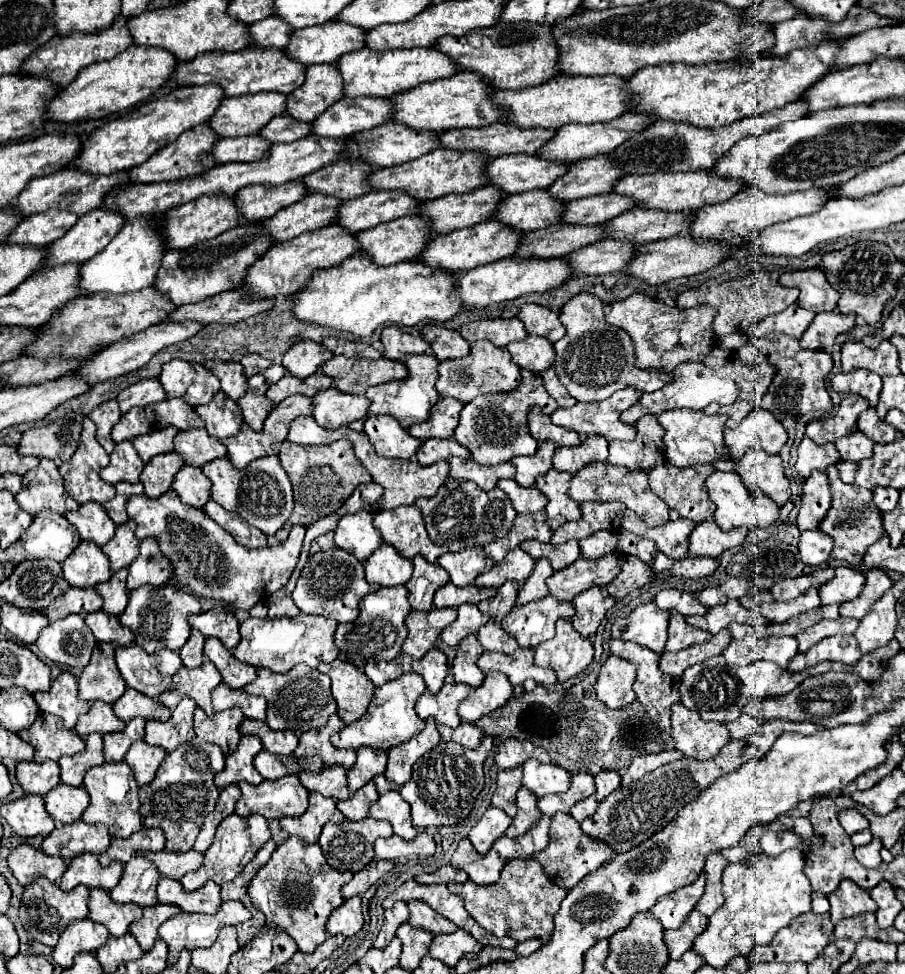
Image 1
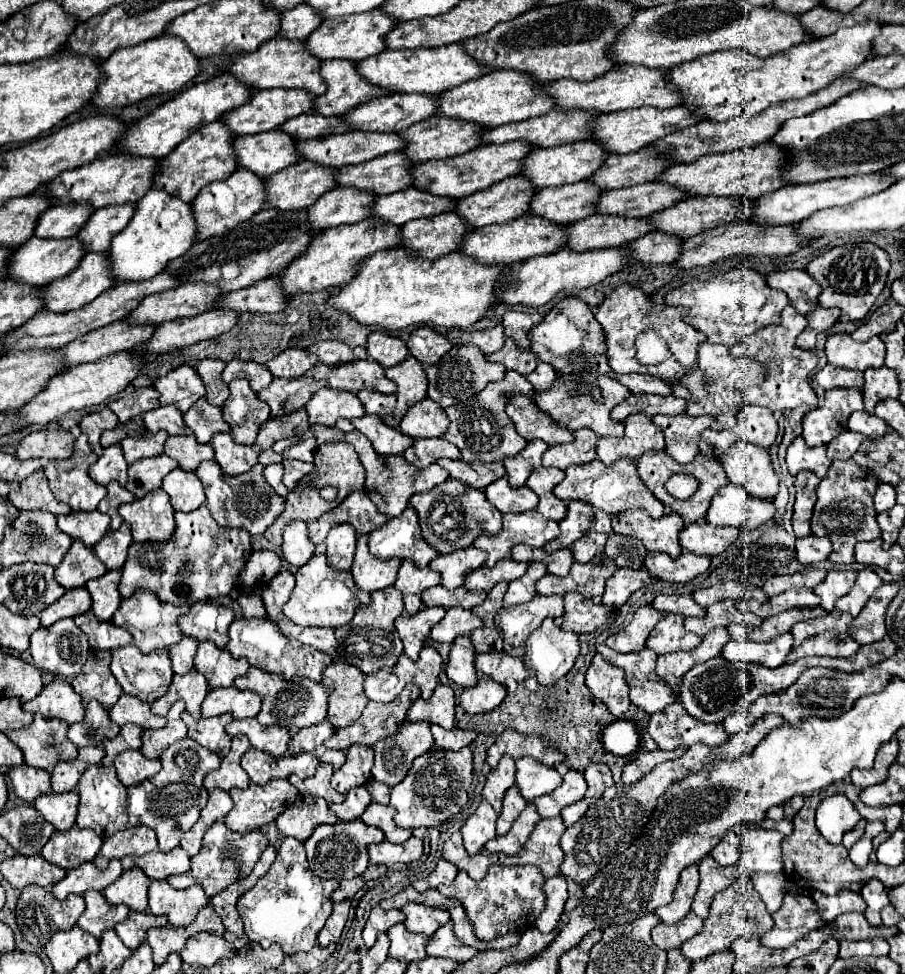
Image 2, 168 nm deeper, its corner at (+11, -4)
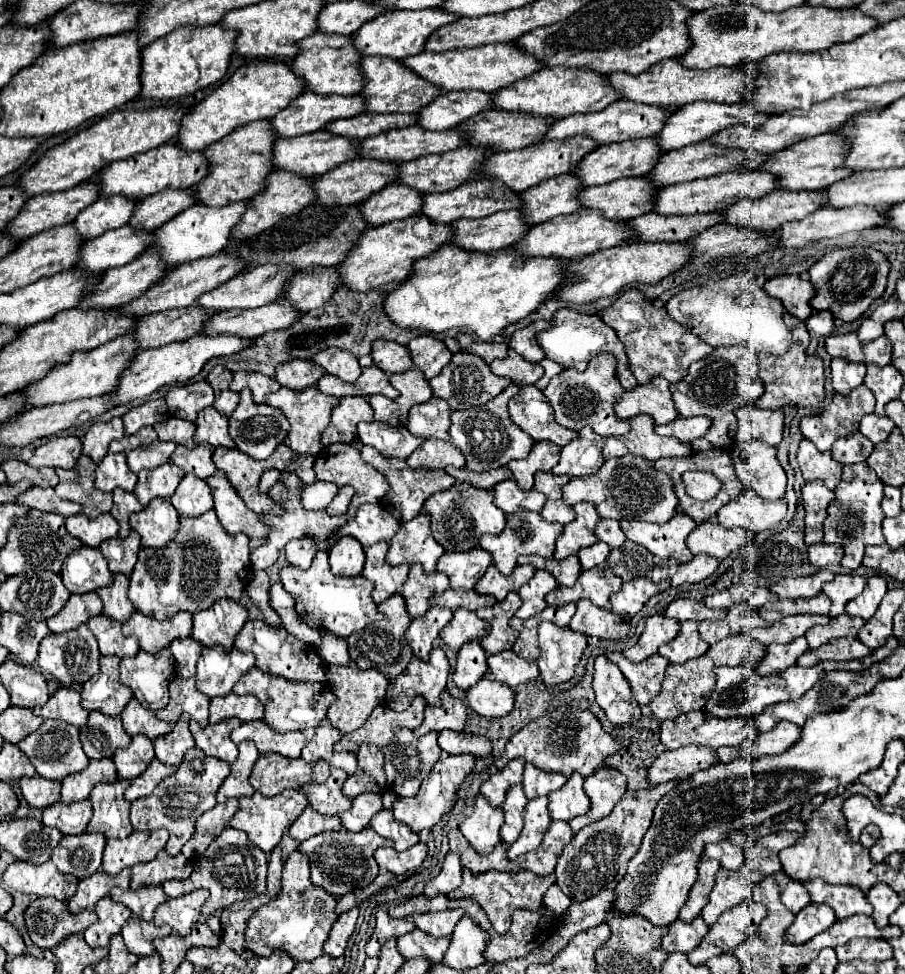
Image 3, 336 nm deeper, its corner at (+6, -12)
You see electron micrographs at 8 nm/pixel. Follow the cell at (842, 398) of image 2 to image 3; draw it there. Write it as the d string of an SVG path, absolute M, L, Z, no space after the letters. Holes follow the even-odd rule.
M860 385L846 397L836 393L820 415L802 417L800 429L804 437L812 441L820 451L830 451L836 439L856 433L860 419L872 411L874 395L870 389Z

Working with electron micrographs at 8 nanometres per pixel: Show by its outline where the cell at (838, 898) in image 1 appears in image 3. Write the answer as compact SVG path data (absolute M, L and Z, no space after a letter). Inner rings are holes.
M818 879L806 881L804 885L806 885L808 893L812 895L812 901L826 903L834 909L836 919L846 919L846 917L852 917L858 913L864 913L864 915L872 913L870 903L866 901L864 893L854 885L828 885Z

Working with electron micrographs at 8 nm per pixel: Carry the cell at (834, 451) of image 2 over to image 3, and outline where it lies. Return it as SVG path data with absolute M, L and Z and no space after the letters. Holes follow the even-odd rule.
M852 433L844 439L838 439L834 445L832 445L832 457L836 461L840 461L842 465L846 463L860 463L860 461L866 461L868 455L872 453L872 443L862 437L862 433Z

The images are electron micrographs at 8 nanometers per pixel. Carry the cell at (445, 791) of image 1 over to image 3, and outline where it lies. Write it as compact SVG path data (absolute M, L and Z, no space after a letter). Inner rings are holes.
M444 755L434 769L430 771L430 775L426 777L426 781L422 781L420 791L414 797L398 797L392 813L394 819L408 825L414 833L420 833L422 829L432 829L434 825L438 825L442 821L442 817L446 813L452 811L454 803L458 801L458 789L464 783L464 779L472 773L474 769L474 755Z

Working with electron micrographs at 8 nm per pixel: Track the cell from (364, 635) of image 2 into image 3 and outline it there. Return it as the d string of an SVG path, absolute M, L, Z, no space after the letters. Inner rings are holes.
M392 595L386 601L382 601L378 605L380 613L384 613L384 617L368 627L364 627L362 631L356 631L348 637L348 653L350 659L360 667L360 669L376 669L380 671L388 681L392 681L394 677L398 677L400 673L406 671L410 659L412 659L412 649L404 639L404 631L410 625L410 615L406 613L406 601L402 595Z

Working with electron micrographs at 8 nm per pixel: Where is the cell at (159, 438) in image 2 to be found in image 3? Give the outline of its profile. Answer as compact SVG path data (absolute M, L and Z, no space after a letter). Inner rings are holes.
M156 441L148 447L142 447L142 449L132 449L126 459L128 459L128 467L130 471L138 473L142 469L154 469L158 465L164 465L168 461L168 457L172 455L176 443L162 443L162 441Z

